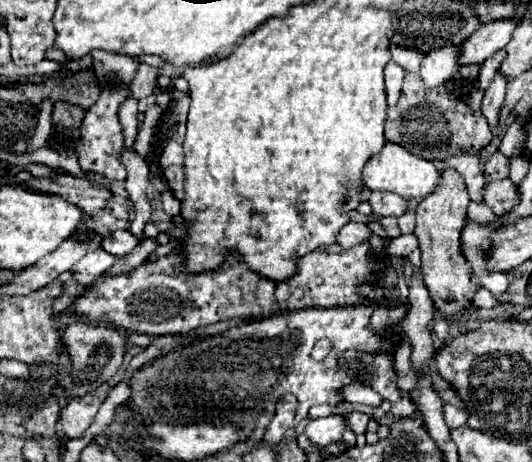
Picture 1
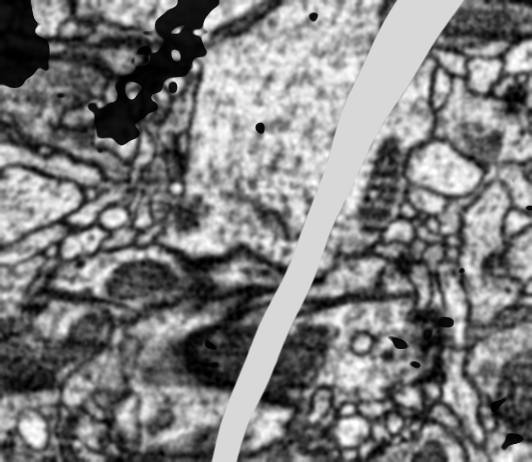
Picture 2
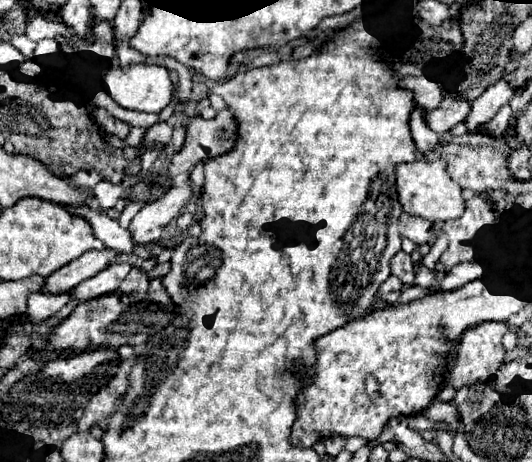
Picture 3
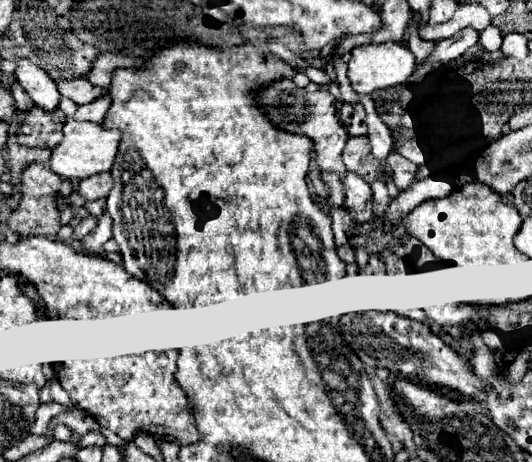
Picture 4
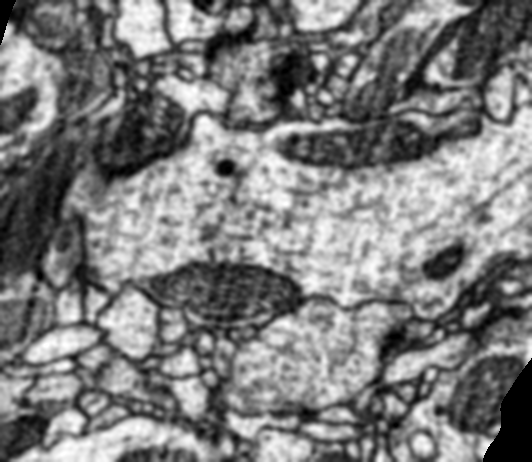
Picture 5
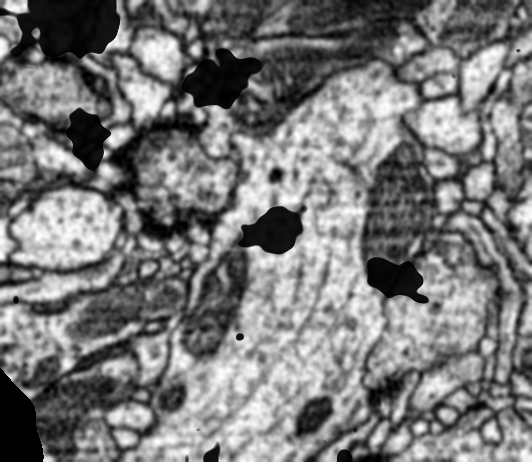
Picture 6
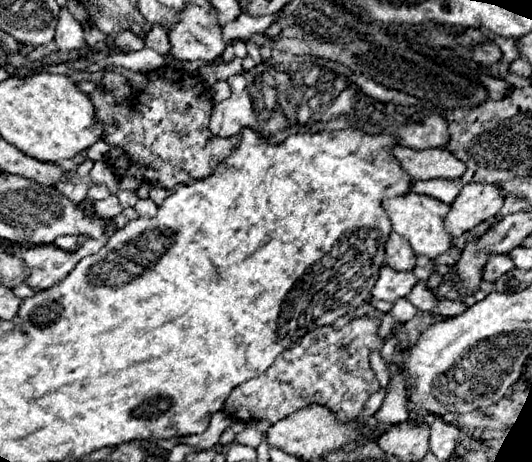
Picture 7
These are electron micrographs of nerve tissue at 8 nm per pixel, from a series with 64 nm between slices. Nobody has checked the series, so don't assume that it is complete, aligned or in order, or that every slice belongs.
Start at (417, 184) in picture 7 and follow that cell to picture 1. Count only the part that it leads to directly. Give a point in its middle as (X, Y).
(395, 75)

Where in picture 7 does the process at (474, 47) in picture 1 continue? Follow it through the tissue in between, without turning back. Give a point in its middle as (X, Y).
(475, 203)

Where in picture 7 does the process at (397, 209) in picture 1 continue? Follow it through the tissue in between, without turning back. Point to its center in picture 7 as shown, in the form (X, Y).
(401, 258)

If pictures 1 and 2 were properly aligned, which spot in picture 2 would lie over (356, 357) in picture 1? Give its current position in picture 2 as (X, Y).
(390, 354)

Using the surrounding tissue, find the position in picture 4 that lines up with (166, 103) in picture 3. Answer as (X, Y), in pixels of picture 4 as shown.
(351, 82)

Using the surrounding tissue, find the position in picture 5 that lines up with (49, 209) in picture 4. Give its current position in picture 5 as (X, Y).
(179, 380)

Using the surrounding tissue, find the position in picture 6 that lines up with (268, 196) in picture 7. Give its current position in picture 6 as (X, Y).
(295, 183)

